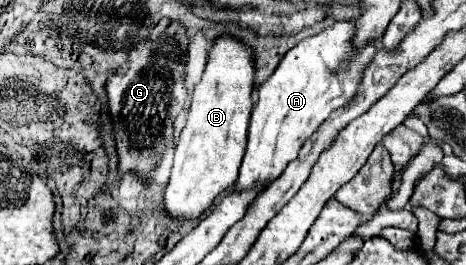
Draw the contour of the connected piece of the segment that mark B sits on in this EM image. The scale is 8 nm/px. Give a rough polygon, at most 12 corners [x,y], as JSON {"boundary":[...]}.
{"boundary":[[214,42],[164,192],[198,218],[236,184],[252,50]]}

